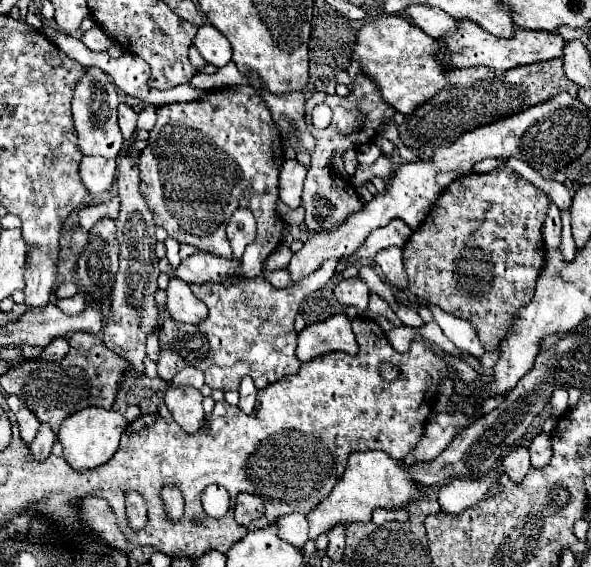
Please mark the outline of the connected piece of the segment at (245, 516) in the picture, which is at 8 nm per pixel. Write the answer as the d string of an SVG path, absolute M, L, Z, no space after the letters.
M240 492L236 498L236 508L234 508L236 522L240 526L248 526L252 520L264 516L264 502L248 492Z

